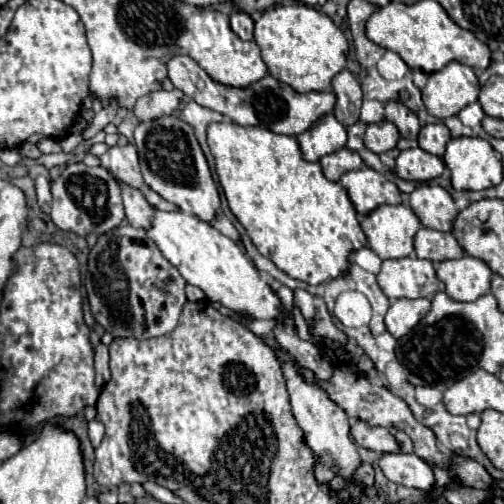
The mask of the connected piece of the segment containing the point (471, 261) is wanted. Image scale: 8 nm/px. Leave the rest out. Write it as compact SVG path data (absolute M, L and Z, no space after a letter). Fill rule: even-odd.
M470 255L460 259L442 261L436 271L438 279L446 283L446 293L454 301L476 301L490 291L492 271L490 267Z

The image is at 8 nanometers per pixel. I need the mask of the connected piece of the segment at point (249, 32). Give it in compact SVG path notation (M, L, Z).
M230 13L230 27L240 39L244 39L244 41L254 39L254 19L250 15L246 15L246 13Z

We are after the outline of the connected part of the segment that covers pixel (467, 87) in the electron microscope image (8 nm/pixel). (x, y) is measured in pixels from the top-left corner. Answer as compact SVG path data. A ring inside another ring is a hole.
M452 61L428 77L421 94L428 113L438 119L446 119L474 103L478 99L478 91L480 85L474 71L468 65Z

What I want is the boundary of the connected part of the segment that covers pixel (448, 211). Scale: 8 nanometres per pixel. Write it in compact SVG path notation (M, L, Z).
M420 185L410 193L410 209L418 215L424 227L452 231L458 215L452 195L440 185Z

